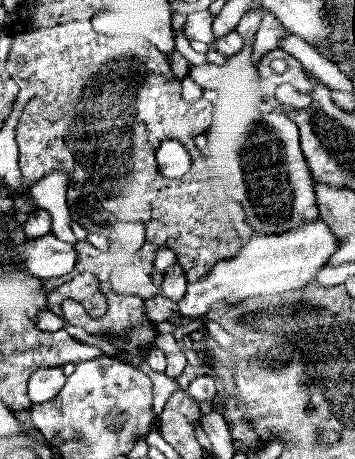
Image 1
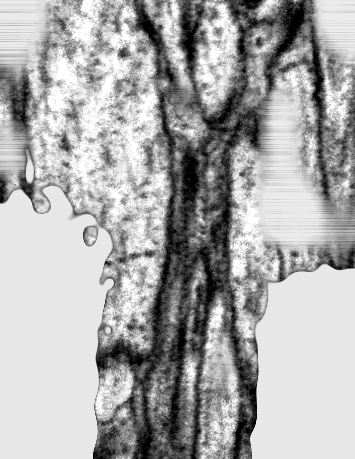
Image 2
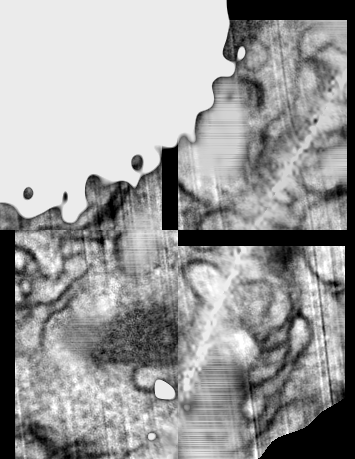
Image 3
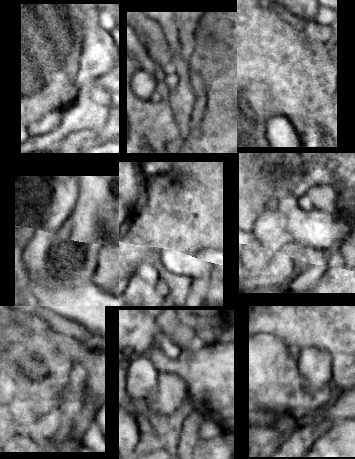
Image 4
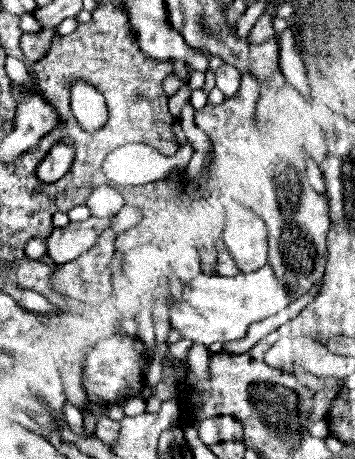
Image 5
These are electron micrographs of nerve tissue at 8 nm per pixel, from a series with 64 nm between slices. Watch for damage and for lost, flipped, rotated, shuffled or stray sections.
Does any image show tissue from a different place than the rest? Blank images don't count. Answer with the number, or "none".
2

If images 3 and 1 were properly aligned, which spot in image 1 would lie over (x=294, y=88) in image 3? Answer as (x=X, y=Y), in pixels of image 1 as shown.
(x=261, y=402)

